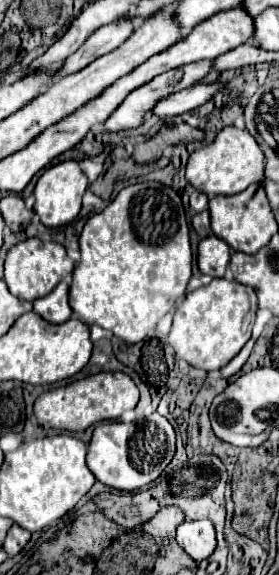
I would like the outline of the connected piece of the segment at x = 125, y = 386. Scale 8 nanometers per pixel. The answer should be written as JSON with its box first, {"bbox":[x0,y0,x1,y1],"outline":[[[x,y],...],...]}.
{"bbox":[34,372,138,432],"outline":[[[100,372],[40,394],[34,402],[34,414],[42,428],[82,432],[98,422],[118,420],[122,412],[132,410],[136,404],[138,404],[138,388],[130,376],[122,372]]]}

